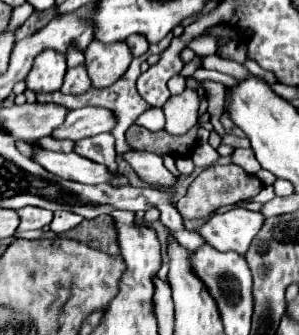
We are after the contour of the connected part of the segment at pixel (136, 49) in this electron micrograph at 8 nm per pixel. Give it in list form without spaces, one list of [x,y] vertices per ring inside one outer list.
[[[133,34],[133,36],[129,36],[129,38],[127,38],[127,46],[131,48],[133,56],[141,56],[141,54],[145,54],[145,52],[147,52],[147,48],[149,48],[149,42],[145,40],[145,36]]]

